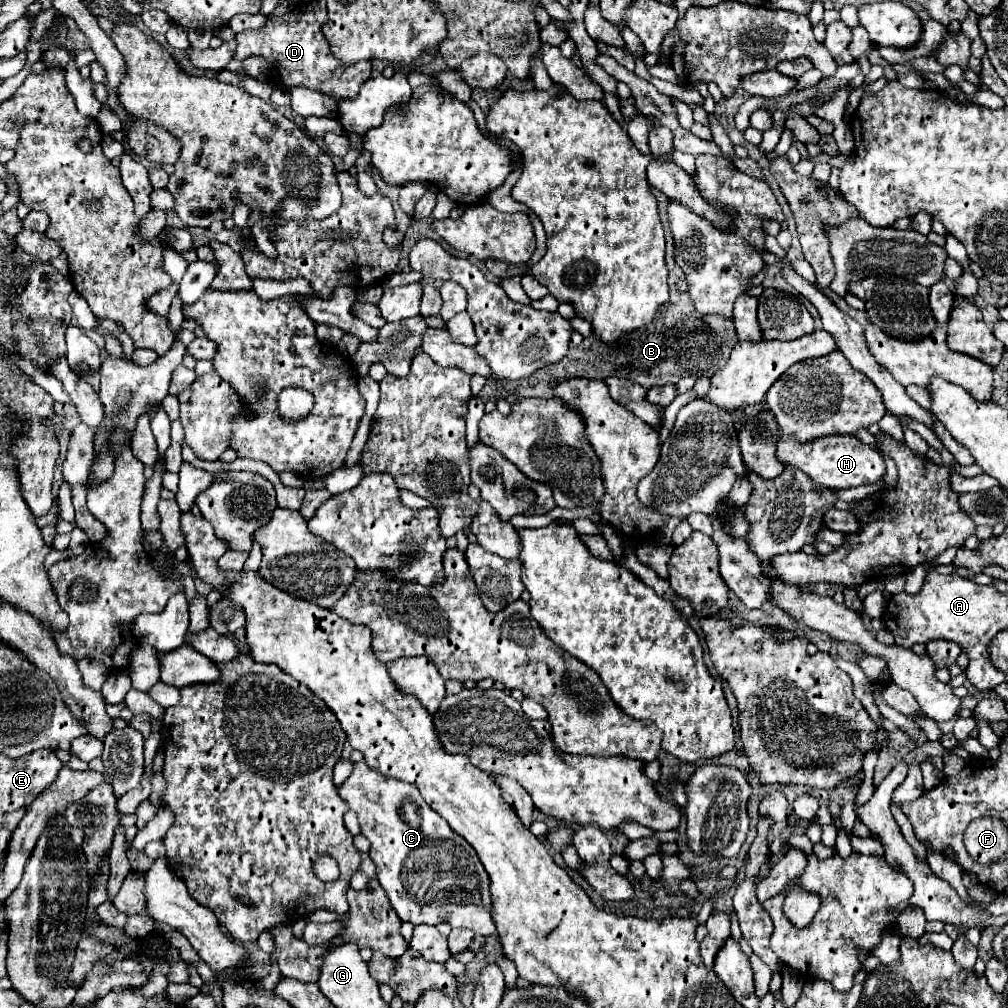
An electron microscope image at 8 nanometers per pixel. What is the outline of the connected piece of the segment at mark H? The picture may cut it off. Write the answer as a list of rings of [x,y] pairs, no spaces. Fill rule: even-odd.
[[[831,436],[831,438],[819,438],[815,442],[807,442],[805,446],[797,446],[791,442],[791,438],[779,438],[777,442],[777,458],[783,464],[799,466],[809,478],[827,488],[853,488],[861,484],[875,484],[883,480],[885,476],[885,462],[883,456],[873,450],[871,446],[863,444],[857,436]]]

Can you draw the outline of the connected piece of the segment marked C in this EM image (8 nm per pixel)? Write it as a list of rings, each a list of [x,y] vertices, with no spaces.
[[[361,760],[339,788],[339,796],[357,812],[361,832],[371,842],[369,856],[377,866],[377,880],[401,920],[415,926],[447,922],[481,936],[497,934],[495,920],[489,916],[491,890],[483,864],[465,838],[459,838],[435,810],[423,804],[415,786],[387,782]]]

